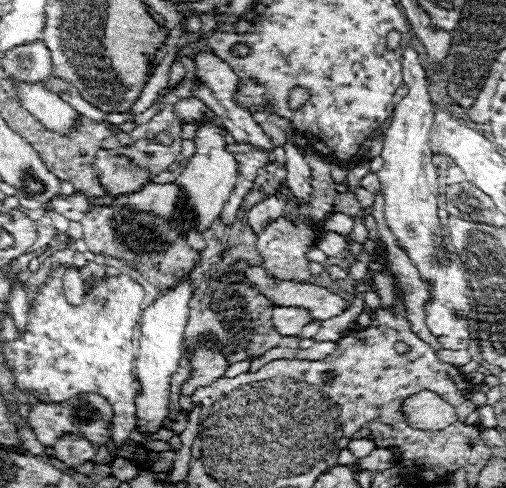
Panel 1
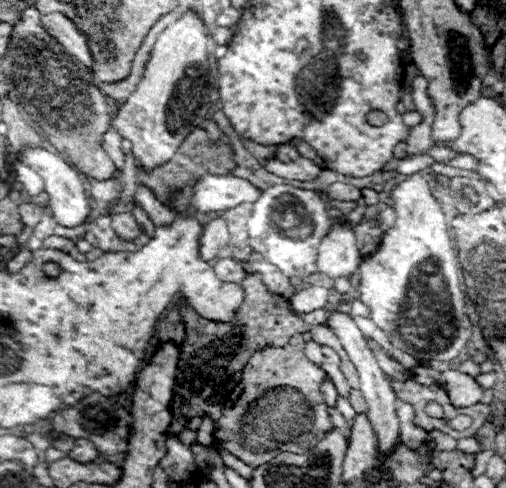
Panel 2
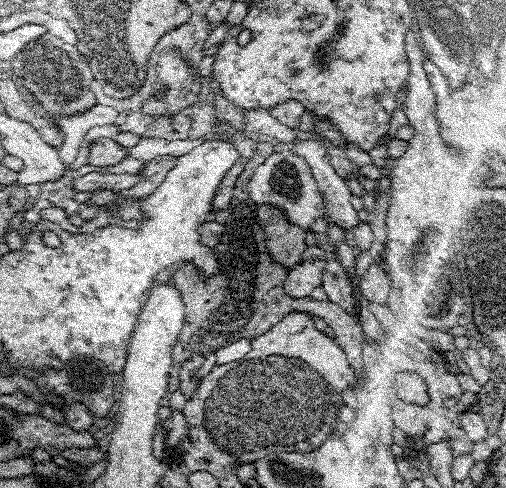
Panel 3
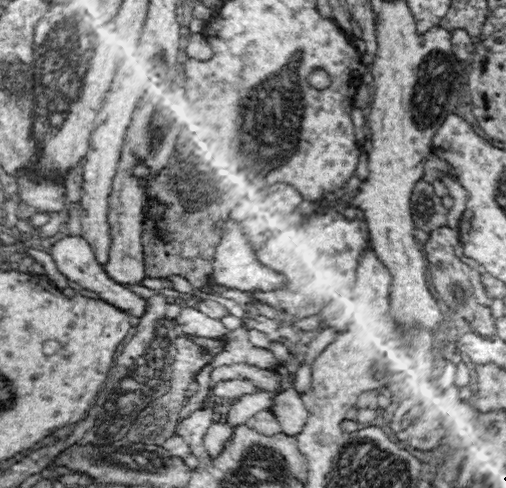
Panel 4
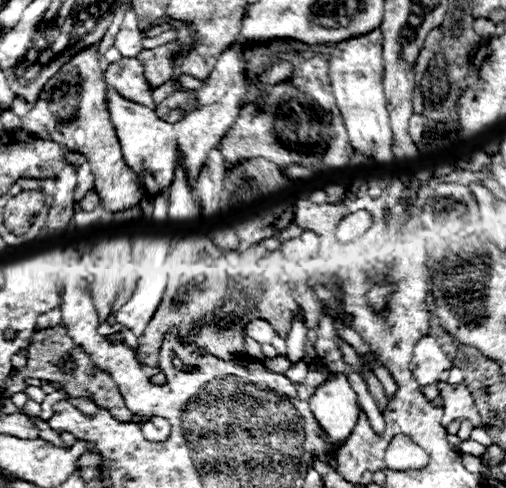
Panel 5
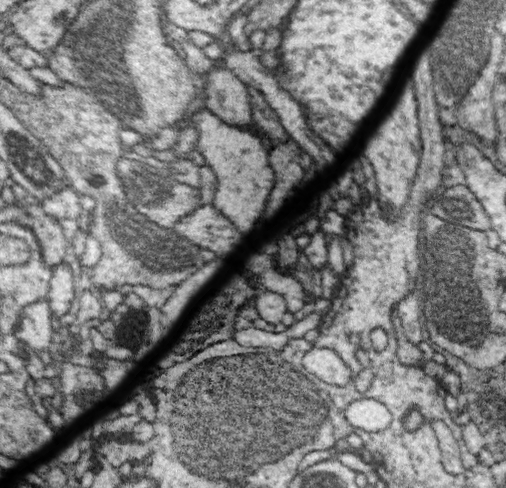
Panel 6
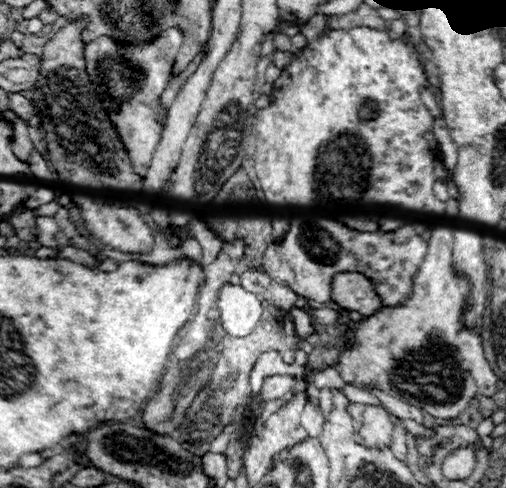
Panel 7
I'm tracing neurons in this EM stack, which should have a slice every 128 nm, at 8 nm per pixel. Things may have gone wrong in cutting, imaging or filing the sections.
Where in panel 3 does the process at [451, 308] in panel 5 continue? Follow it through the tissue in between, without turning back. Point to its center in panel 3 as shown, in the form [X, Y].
[502, 250]

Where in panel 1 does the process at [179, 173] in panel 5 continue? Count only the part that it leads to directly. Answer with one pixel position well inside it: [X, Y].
[162, 327]

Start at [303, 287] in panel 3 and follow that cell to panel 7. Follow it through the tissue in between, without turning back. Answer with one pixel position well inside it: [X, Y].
[325, 317]

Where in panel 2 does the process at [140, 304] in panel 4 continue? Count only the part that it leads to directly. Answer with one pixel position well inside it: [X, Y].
[70, 207]

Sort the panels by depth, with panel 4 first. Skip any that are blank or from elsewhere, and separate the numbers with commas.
4, 7, 2, 3, 1, 6, 5

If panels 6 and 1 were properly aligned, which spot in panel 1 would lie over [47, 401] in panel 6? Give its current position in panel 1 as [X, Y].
[18, 377]

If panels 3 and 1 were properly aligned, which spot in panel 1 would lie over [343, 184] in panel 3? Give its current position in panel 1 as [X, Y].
[337, 215]

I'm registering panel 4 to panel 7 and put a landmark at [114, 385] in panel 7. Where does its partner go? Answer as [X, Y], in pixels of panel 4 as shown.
[67, 396]

